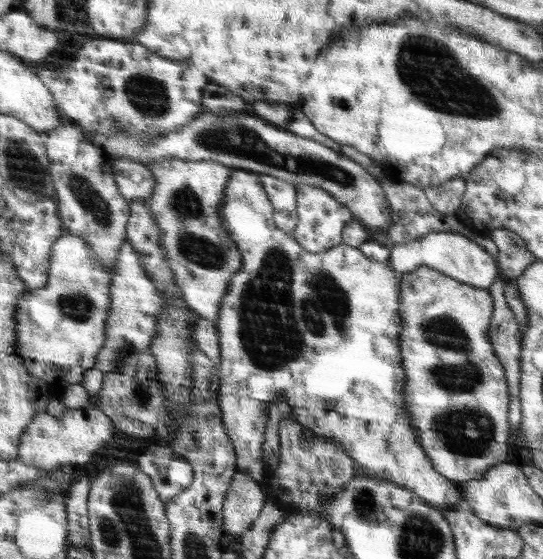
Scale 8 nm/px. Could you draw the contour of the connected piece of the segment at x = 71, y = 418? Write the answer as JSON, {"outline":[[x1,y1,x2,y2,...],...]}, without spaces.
{"outline":[[95,406,69,409,64,415,39,414,31,422,23,435,20,446,20,459,46,471,56,471,66,465,77,465,91,462,97,452,101,452,119,430,114,419,103,409]]}

